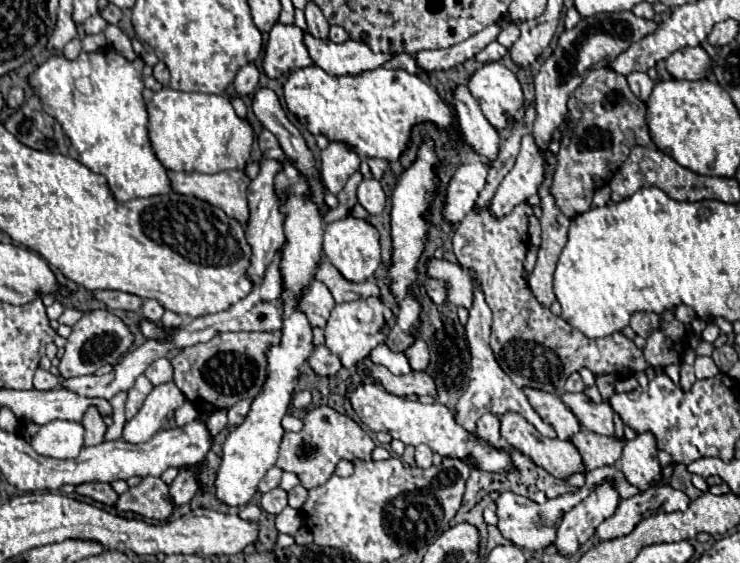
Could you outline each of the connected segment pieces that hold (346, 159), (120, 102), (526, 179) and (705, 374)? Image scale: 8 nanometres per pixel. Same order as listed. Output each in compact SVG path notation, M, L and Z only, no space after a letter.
M330 142L322 150L322 176L324 184L332 194L338 194L346 180L358 170L360 158L344 142Z
M106 48L102 52L80 52L78 58L74 60L68 60L62 54L52 54L48 60L38 64L36 70L28 76L28 82L34 88L36 96L40 98L44 112L48 112L60 122L64 134L70 138L72 148L78 152L78 160L92 172L106 176L114 198L120 202L170 192L170 180L166 168L154 156L148 140L148 128L146 128L148 114L146 114L146 104L142 100L142 88L144 88L142 66L144 62L140 58L128 62L122 54L114 52L112 48Z
M526 134L522 138L522 148L516 158L516 164L500 182L488 210L492 212L492 216L504 218L506 214L512 212L514 206L534 196L542 180L544 180L544 154L536 146L534 138Z
M698 356L694 362L694 370L696 370L696 378L704 380L704 378L712 378L718 374L718 368L714 364L714 360L710 356Z

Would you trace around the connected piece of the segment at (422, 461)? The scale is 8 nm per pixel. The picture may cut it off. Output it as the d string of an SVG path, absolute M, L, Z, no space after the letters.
M426 444L416 446L416 466L418 468L430 468L432 466L432 450Z

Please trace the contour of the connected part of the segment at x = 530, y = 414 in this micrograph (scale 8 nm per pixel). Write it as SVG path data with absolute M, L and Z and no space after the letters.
M476 284L476 292L474 292L474 304L470 308L470 318L466 324L466 336L468 336L468 344L470 344L470 356L472 356L472 372L470 372L470 386L468 390L462 394L462 398L458 400L456 406L456 418L458 422L472 434L476 434L476 420L484 414L484 412L518 412L522 414L530 424L536 426L536 430L546 436L546 438L556 438L556 432L552 426L548 426L546 422L542 422L542 418L534 412L534 408L528 404L524 392L508 378L508 374L500 368L500 364L494 358L494 352L490 348L490 326L492 326L492 312L484 300L484 292L482 288Z

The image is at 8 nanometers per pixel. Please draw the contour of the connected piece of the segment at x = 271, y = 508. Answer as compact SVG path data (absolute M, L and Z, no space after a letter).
M280 486L274 488L274 490L270 490L270 492L266 492L266 494L262 494L262 502L260 502L262 510L266 510L268 514L274 514L274 516L280 514L286 504L288 504L286 492Z

